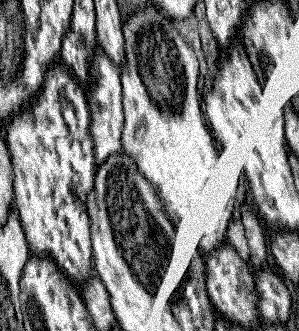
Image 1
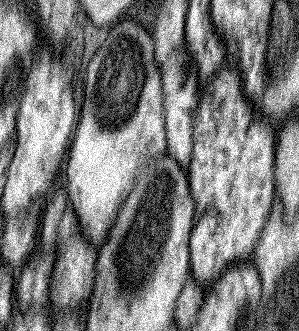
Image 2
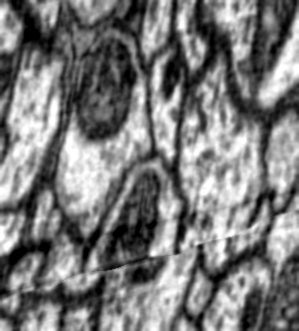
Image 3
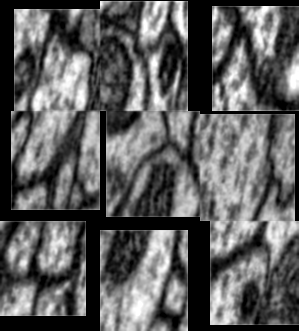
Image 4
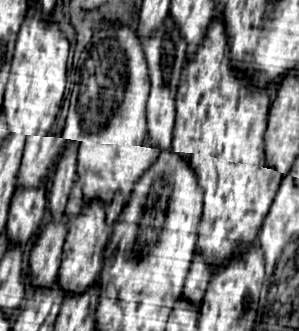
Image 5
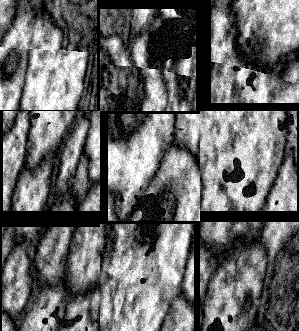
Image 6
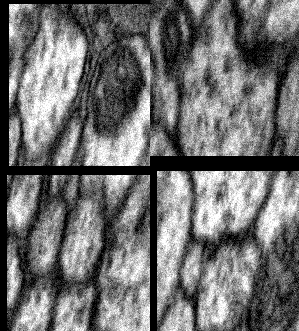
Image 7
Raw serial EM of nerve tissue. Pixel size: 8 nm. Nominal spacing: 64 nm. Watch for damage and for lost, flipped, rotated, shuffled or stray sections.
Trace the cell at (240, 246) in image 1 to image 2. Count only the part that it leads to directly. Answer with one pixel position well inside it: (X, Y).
(68, 223)

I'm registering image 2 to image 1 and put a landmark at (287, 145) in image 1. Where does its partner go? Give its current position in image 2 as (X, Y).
(14, 143)

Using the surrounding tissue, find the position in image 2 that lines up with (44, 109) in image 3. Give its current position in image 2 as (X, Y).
(55, 105)

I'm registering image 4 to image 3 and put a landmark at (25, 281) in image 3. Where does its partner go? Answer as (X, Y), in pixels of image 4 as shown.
(21, 261)

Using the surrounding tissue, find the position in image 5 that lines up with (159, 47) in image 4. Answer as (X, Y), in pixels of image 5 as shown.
(161, 44)

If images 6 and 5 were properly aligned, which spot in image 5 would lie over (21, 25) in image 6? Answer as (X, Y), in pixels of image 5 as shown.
(28, 26)

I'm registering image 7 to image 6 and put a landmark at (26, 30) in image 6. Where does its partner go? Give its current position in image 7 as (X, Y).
(51, 37)

